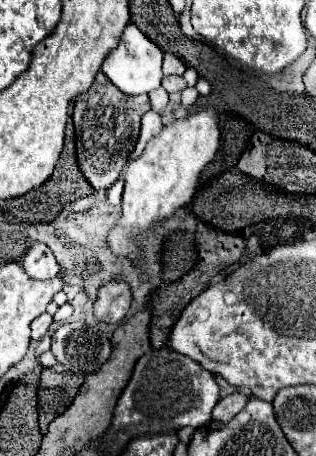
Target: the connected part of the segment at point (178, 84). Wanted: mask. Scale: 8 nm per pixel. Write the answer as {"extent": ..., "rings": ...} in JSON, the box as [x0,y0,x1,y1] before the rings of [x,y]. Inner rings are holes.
{"extent":[163,76,187,92],"rings":[[[165,76],[163,78],[163,88],[167,92],[181,92],[185,86],[187,84],[185,84],[185,80],[181,76]]]}

